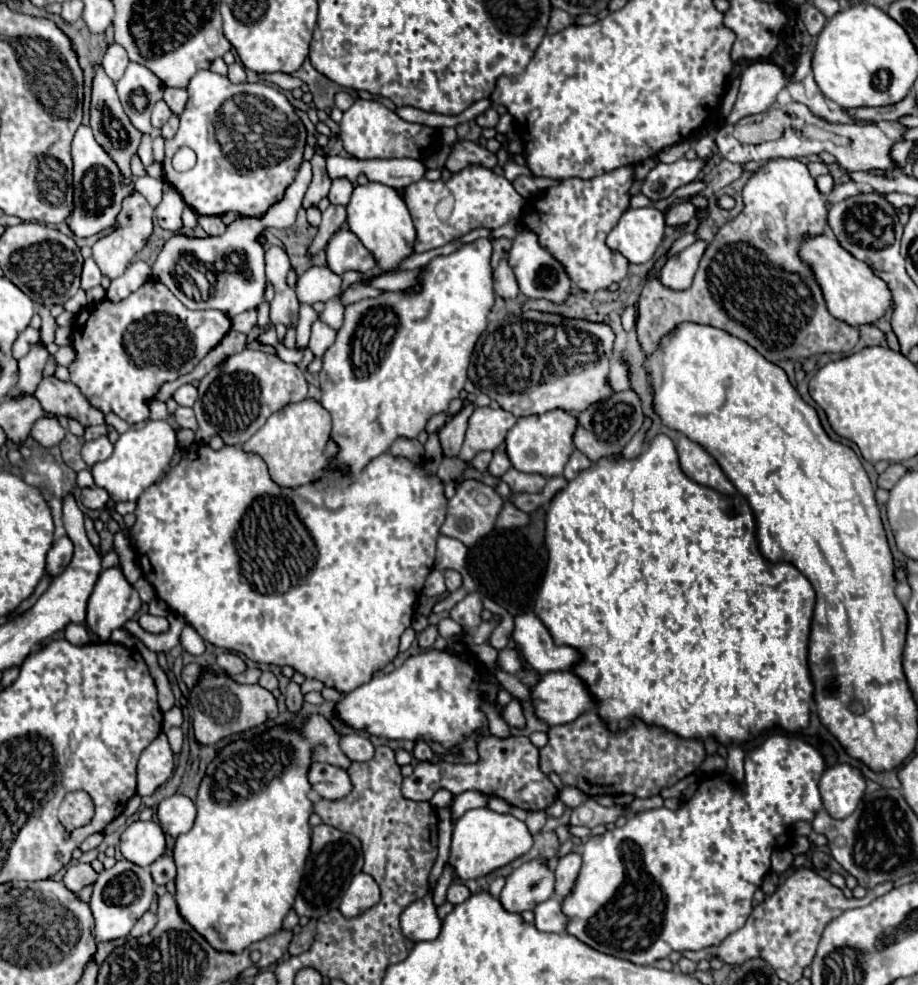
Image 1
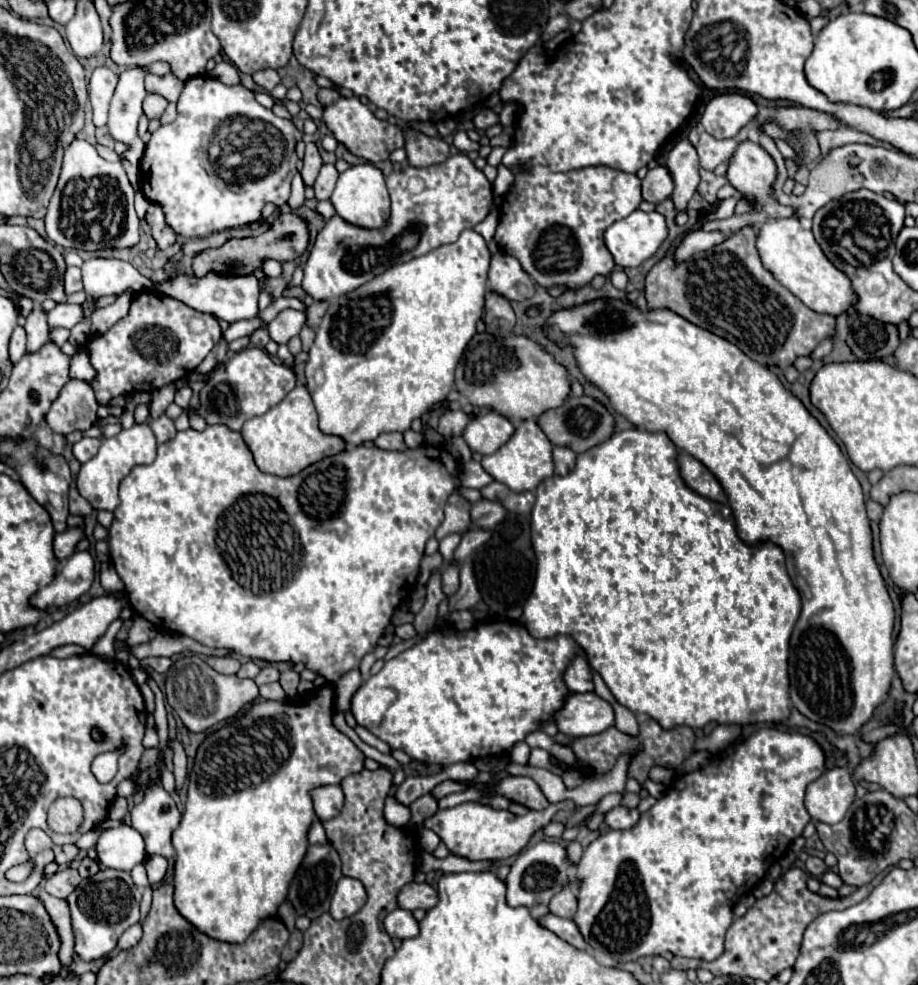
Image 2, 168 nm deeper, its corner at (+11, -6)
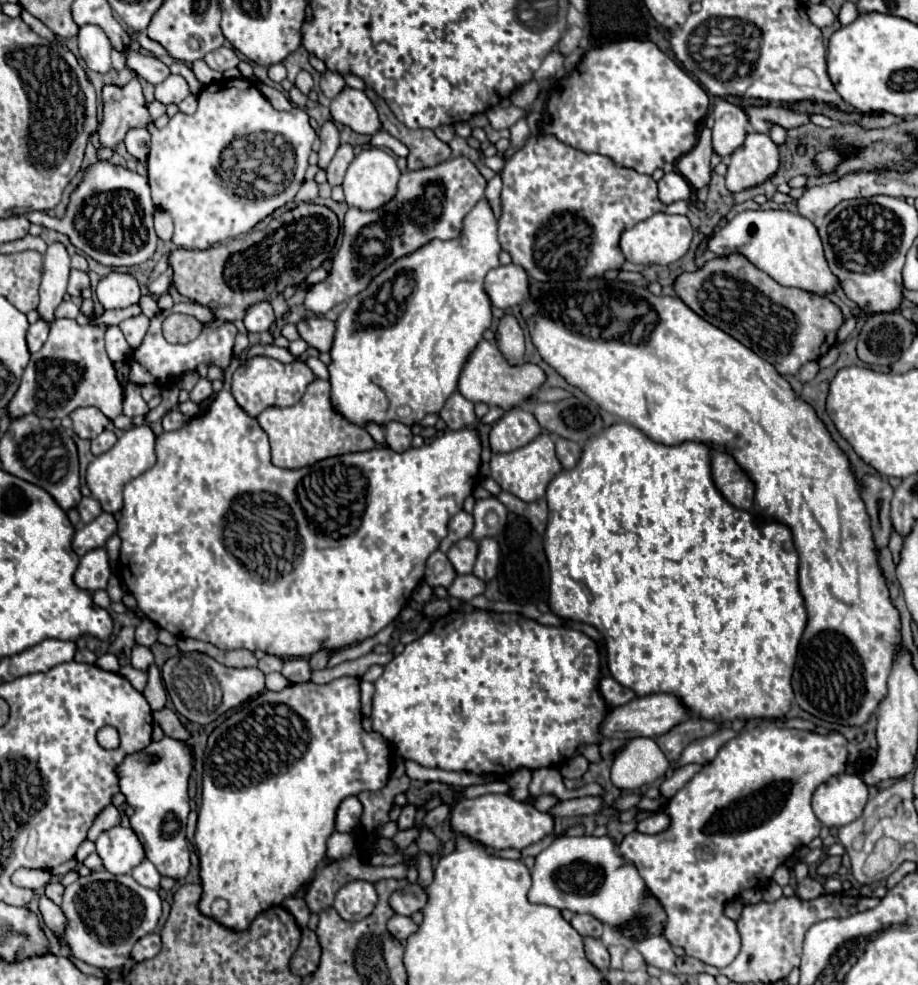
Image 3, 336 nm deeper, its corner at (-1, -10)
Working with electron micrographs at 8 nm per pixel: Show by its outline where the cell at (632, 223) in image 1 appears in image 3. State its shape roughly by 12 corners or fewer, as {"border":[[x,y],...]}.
{"border":[[657,212],[625,230],[627,262],[665,266],[687,252],[687,216]]}

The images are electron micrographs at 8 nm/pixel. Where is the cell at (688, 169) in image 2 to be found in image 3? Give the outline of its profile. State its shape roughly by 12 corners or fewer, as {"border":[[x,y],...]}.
{"border":[[711,130],[677,162],[679,174],[695,188],[711,180]]}

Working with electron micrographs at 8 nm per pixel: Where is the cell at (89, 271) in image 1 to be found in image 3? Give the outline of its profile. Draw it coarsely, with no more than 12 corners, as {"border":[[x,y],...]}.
{"border":[[71,270],[67,292],[81,296],[89,288],[89,276],[81,270]]}

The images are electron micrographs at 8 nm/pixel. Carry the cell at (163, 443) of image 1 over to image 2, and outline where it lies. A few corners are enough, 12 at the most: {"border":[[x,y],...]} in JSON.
{"border":[[149,424],[101,440],[81,464],[79,494],[115,510],[119,482],[155,460]]}

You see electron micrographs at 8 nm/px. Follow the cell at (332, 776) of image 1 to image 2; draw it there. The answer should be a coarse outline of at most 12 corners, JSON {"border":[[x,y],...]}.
{"border":[[341,786],[311,792],[319,820],[335,818],[345,802]]}

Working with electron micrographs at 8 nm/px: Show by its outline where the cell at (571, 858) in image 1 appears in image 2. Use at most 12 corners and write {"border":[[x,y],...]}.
{"border":[[571,888],[555,894],[551,914],[573,918],[577,898]]}

